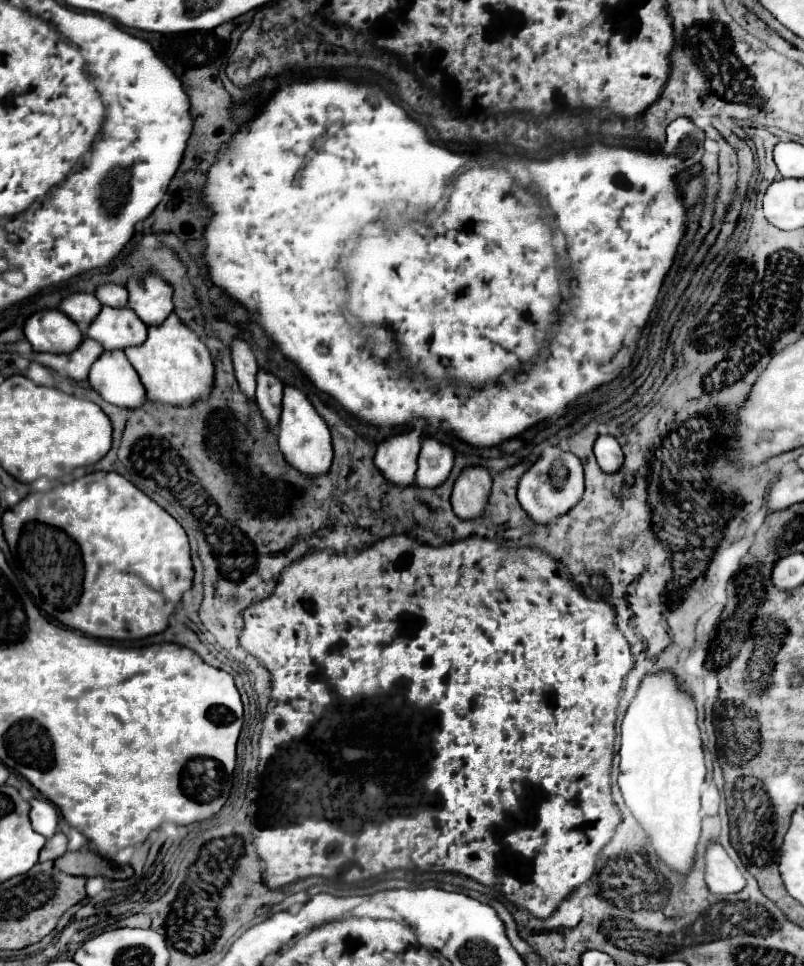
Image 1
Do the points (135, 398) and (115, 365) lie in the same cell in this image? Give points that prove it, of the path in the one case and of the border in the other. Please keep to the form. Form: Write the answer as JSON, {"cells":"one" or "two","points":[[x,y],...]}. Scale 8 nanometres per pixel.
{"cells":"one","points":[[119,382]]}

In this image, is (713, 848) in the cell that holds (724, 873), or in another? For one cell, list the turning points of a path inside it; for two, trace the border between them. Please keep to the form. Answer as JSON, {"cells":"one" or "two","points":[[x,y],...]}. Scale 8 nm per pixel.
{"cells":"one","points":[[712,863]]}

